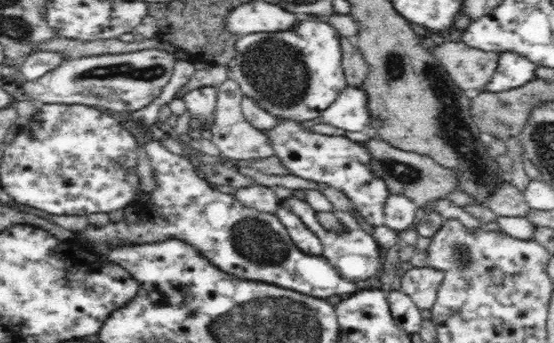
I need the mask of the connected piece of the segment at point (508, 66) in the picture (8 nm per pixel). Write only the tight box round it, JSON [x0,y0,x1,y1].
[475,51,538,94]

